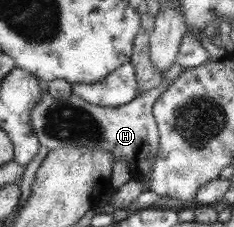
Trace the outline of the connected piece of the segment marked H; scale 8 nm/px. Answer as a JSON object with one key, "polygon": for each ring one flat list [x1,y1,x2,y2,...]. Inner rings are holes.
{"polygon":[[166,81,159,83,144,94,136,96,132,101,118,107,104,107,86,103,72,94,64,101,56,101,44,93,40,102,31,111,31,122,39,145,48,152,64,147,84,147,88,150,104,150,114,161,126,161,129,177,143,190,149,189,151,163,154,161,156,149,159,147,159,133,153,113,153,103,166,89]]}

